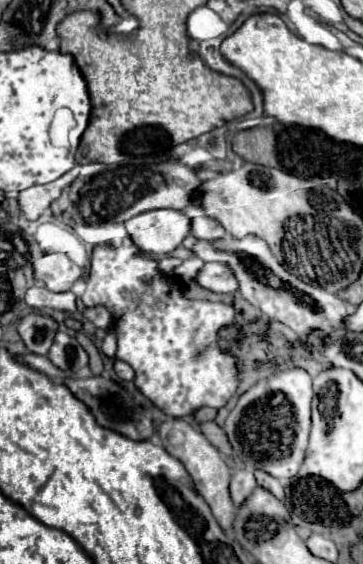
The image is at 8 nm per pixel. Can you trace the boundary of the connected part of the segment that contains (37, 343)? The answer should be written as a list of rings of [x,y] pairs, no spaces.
[[[28,314],[18,324],[18,334],[20,334],[26,350],[32,354],[38,354],[38,356],[48,354],[56,330],[58,330],[56,320],[42,316],[42,314]]]

